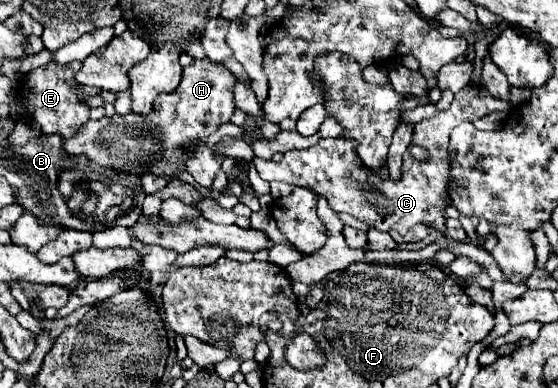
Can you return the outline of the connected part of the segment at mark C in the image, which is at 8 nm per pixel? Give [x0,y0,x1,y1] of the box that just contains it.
[253,83,509,235]

